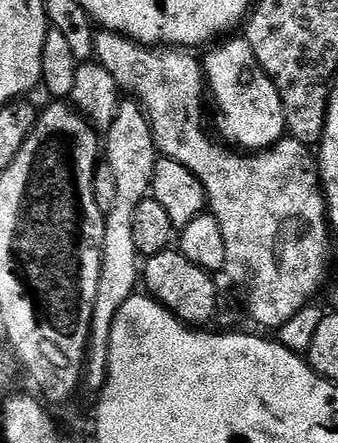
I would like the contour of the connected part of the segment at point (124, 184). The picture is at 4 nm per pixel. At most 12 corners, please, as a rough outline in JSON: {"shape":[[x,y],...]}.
{"shape":[[121,98],[102,151],[114,172],[82,383],[108,378],[118,309],[142,283],[134,209],[158,152],[144,106]]}

